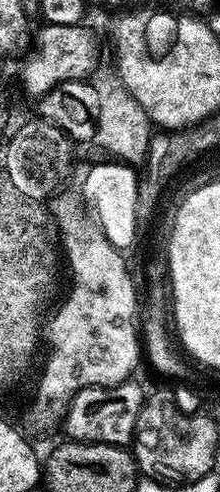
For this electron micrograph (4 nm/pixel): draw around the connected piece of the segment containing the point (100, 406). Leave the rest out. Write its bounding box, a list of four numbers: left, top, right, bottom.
[65,379,145,446]

